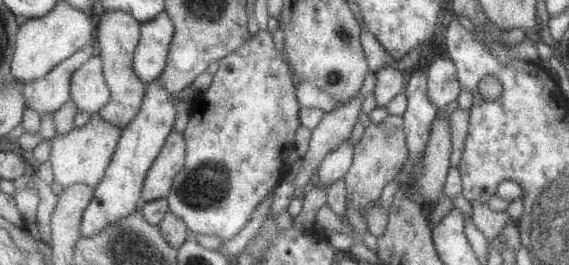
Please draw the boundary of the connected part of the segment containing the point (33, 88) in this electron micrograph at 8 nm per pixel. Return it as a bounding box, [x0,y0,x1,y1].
[24,42,97,117]

